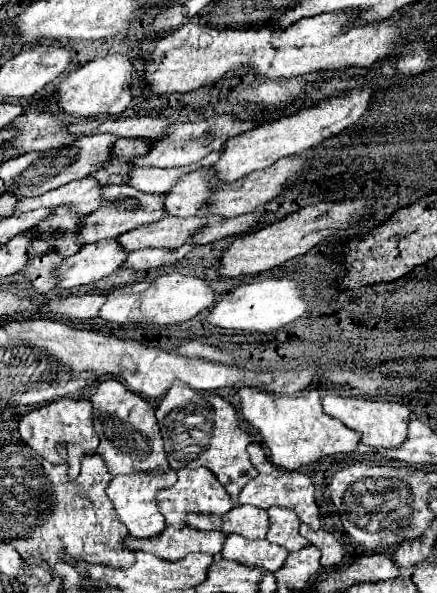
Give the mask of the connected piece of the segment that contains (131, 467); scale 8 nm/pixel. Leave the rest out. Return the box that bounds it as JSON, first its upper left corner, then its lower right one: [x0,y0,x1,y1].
[91,379,169,475]

